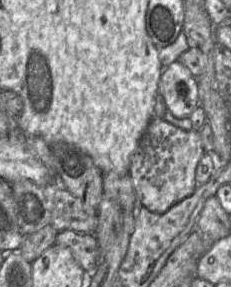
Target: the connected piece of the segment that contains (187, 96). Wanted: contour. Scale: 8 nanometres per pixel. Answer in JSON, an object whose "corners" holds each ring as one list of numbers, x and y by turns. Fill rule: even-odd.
{"corners":[[179,61,163,69,159,92,164,97,167,109,179,119,190,118,200,105,198,81]]}

